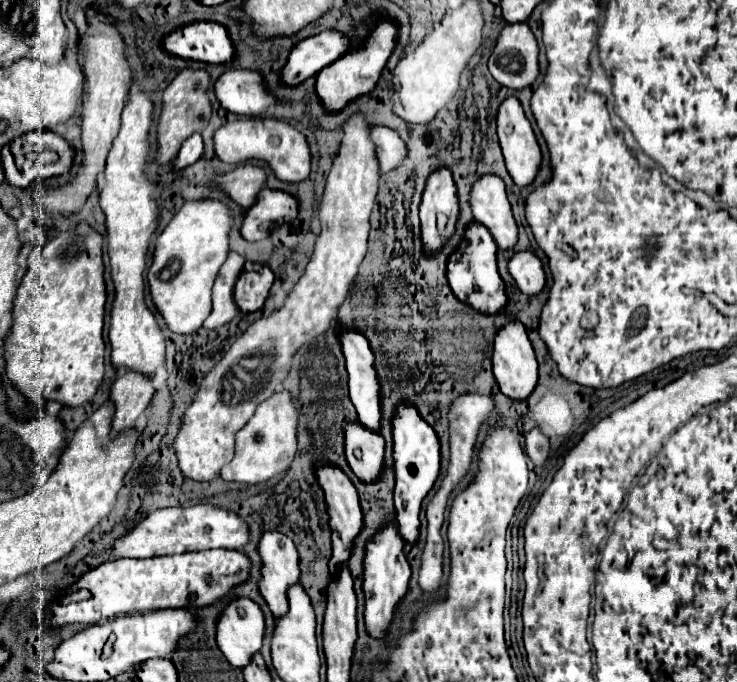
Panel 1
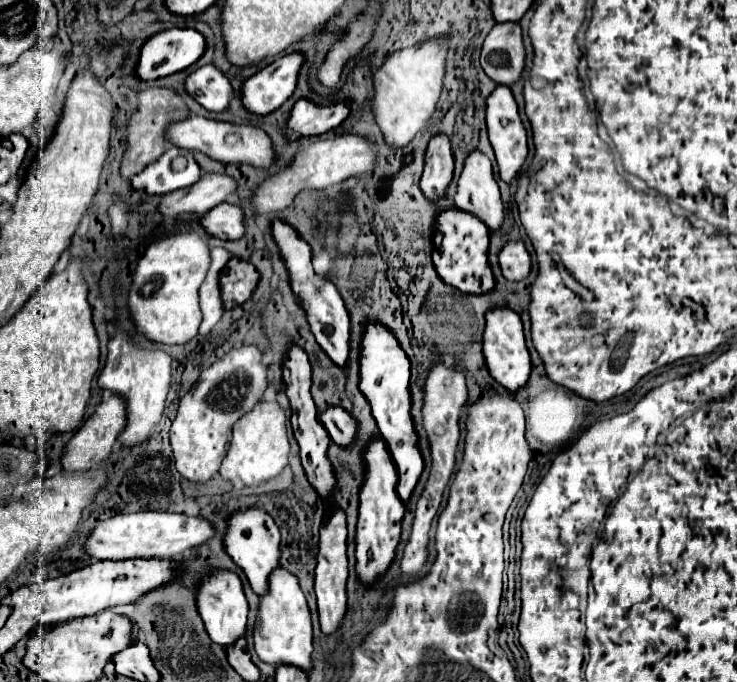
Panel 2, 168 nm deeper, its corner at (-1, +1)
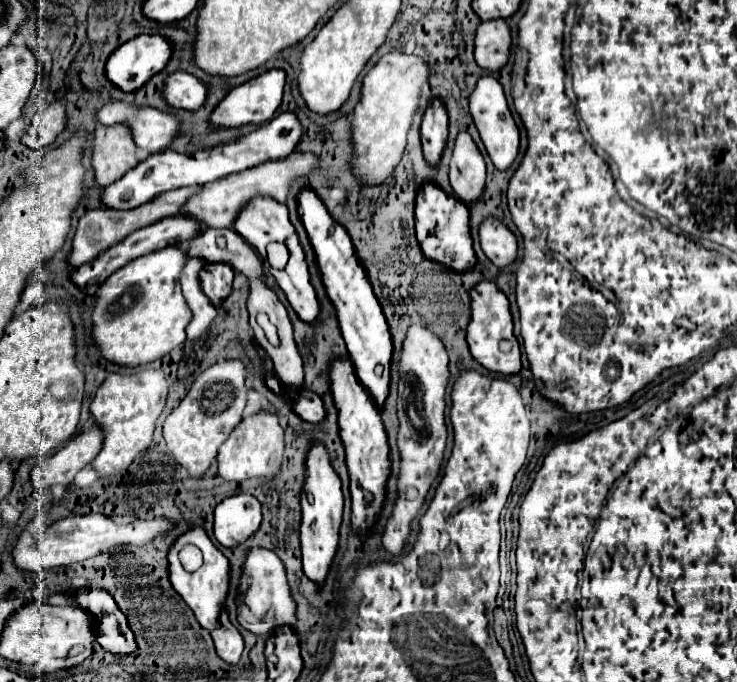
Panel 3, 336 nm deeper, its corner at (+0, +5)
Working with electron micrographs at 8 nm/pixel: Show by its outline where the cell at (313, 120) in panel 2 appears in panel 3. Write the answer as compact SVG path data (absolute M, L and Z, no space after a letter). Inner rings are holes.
M282 113L262 125L260 129L238 137L236 141L230 141L220 147L204 149L204 151L194 151L194 153L176 153L176 151L162 151L150 155L146 161L138 163L132 171L128 171L122 179L112 183L112 187L106 187L100 191L100 201L108 209L134 209L142 203L148 203L156 195L164 191L172 191L178 187L196 187L196 185L206 185L210 181L222 179L230 173L238 173L250 167L256 167L260 163L272 161L272 159L284 159L290 155L296 147L296 143L302 137L302 125L298 123L294 113Z

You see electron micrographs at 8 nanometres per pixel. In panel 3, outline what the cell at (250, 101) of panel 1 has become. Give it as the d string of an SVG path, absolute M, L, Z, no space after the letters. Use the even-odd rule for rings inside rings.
M182 71L170 73L162 89L162 97L170 107L188 111L196 111L198 107L202 107L206 101L206 93L208 89L200 79Z

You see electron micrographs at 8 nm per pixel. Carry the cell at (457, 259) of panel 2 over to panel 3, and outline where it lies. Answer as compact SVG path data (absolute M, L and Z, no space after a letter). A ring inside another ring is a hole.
M424 183L416 193L414 219L416 219L418 243L428 259L444 263L454 271L466 271L474 265L476 255L472 249L472 237L468 227L470 215L468 215L468 207L460 199L446 195L440 187L436 187L436 183Z

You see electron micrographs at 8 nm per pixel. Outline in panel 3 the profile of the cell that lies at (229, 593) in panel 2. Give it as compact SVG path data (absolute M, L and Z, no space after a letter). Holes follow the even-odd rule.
M192 527L190 531L186 531L184 535L180 535L168 549L168 577L170 577L170 583L174 587L174 591L186 601L186 605L194 611L198 623L202 627L206 627L208 631L212 627L218 627L218 615L220 615L220 609L222 609L222 603L226 599L226 591L228 591L228 571L230 571L230 563L228 559L214 547L214 543L208 539L204 527ZM186 543L194 543L202 555L204 555L204 565L194 571L194 573L188 573L184 571L180 559L178 559L178 551L186 545Z

